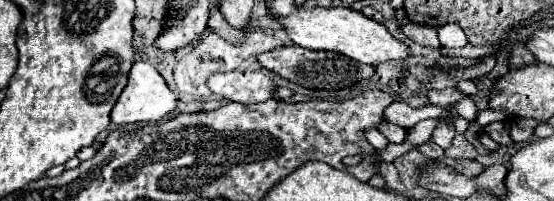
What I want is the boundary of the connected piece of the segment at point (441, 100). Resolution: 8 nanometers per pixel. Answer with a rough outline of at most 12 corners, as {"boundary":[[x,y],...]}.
{"boundary":[[458,88],[428,92],[430,104],[448,108],[466,94]]}

